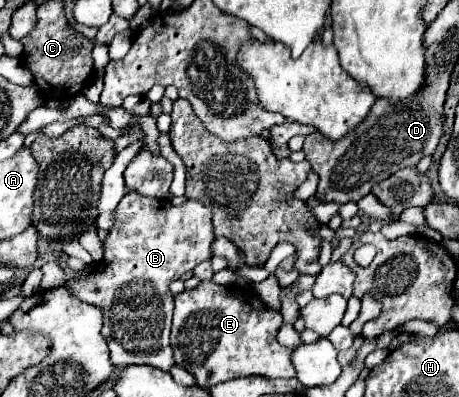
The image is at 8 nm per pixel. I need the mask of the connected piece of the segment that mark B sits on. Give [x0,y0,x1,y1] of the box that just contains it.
[68,192,212,372]

